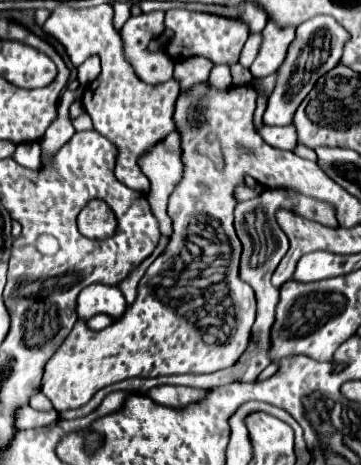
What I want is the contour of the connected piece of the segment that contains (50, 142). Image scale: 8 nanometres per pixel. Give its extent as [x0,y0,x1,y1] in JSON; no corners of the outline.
[41,86,83,156]

